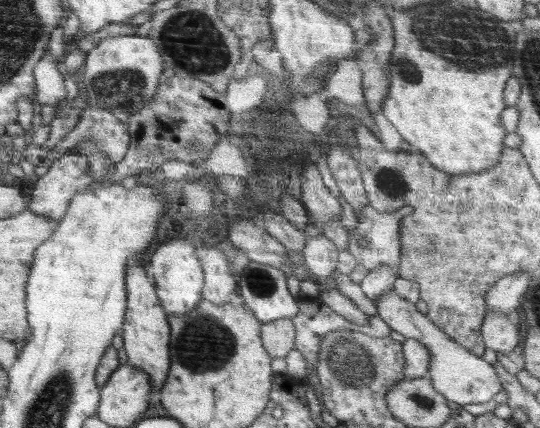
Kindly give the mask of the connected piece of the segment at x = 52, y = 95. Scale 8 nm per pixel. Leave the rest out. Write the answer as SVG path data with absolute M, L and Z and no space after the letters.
M50 50L33 68L36 85L36 99L41 105L54 105L64 102L66 98L65 82L60 63L51 56Z

